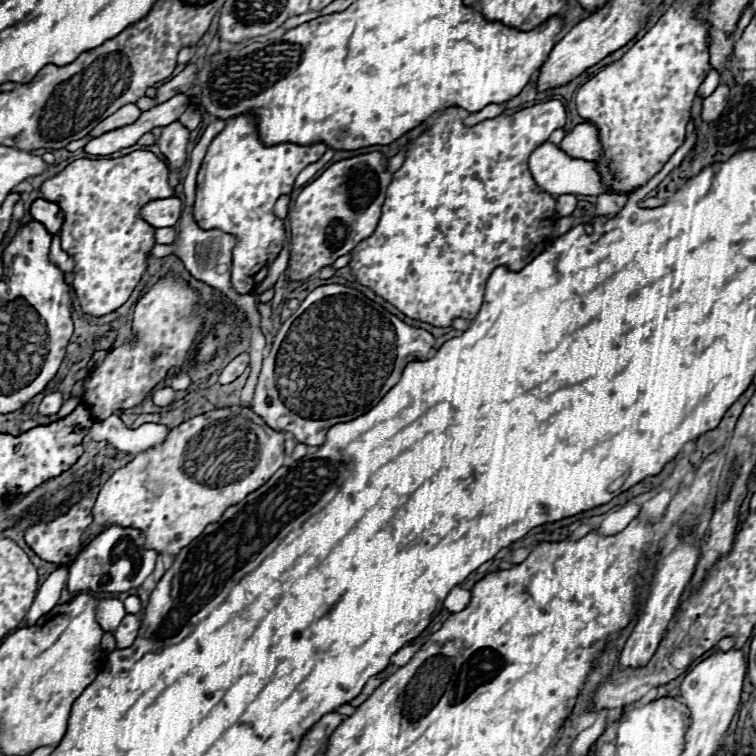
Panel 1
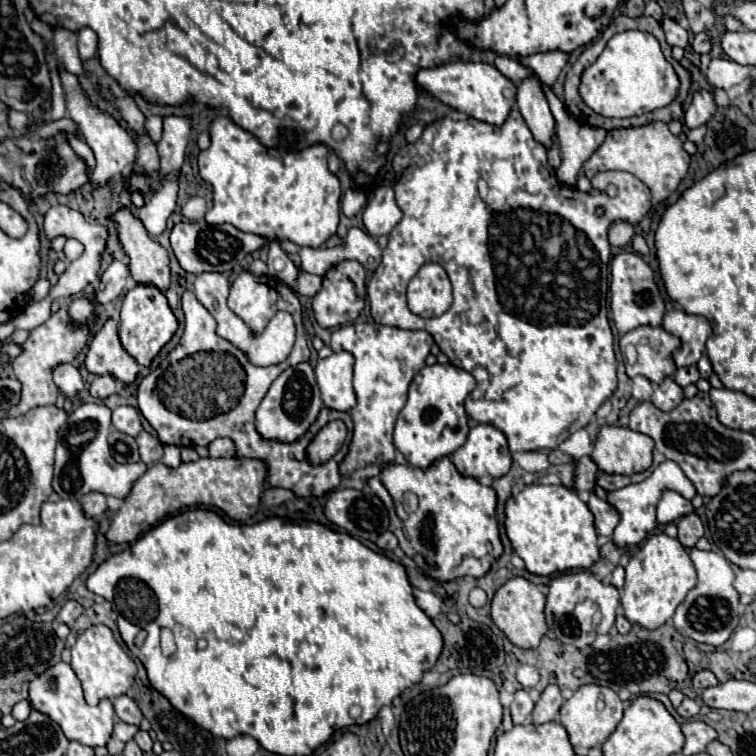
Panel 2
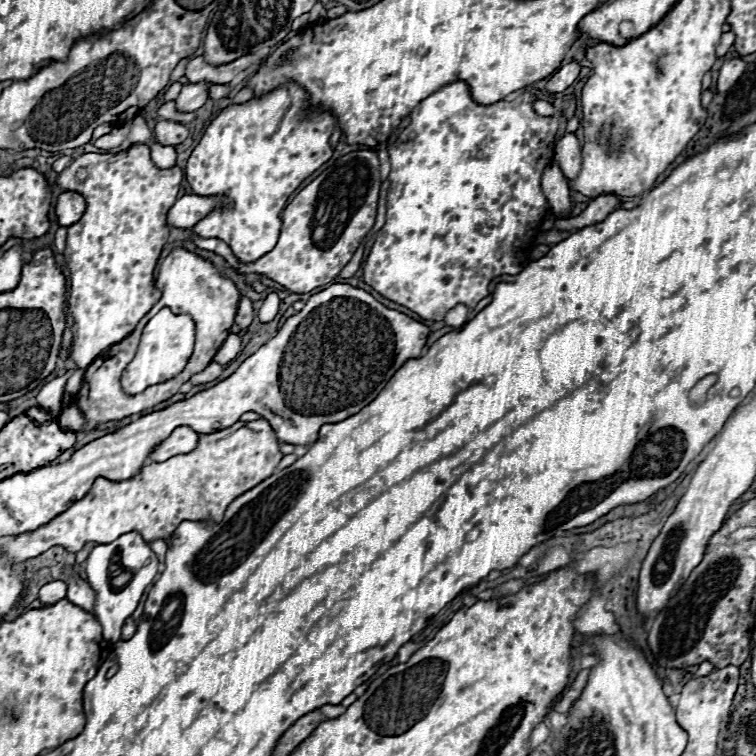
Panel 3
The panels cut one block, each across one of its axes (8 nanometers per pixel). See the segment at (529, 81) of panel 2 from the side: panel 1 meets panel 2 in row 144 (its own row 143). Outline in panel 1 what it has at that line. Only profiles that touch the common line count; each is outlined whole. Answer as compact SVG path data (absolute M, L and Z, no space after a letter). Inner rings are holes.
M544 142L540 144L532 156L530 156L530 170L534 174L536 184L554 196L562 196L562 194L584 194L584 196L598 196L604 194L604 186L600 184L600 176L596 172L596 164L594 162L584 162L584 160L576 160L570 158L568 154L564 154L558 146Z

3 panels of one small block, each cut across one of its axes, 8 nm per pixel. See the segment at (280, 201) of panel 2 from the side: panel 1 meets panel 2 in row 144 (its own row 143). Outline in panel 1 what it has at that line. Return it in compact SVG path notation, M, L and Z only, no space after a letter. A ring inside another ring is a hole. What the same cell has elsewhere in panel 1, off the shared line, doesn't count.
M254 114L228 118L224 130L210 142L196 180L194 218L204 230L218 228L236 236L232 268L232 286L236 292L254 294L258 284L268 276L268 266L276 260L286 240L284 224L276 220L272 212L274 202L294 190L296 176L308 164L318 162L326 148L324 142L306 146L290 142L264 146Z

